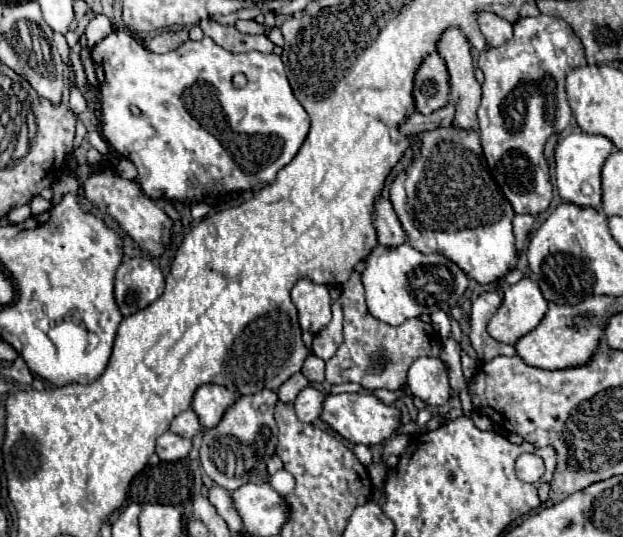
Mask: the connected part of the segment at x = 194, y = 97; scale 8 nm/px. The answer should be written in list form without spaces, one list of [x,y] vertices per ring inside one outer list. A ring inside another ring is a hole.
[[[115,29],[113,33],[103,37],[93,47],[91,59],[95,63],[95,73],[97,73],[97,81],[99,81],[99,93],[101,93],[101,109],[99,109],[101,133],[123,157],[133,161],[133,165],[139,171],[139,185],[151,199],[169,199],[169,201],[187,201],[189,203],[189,201],[199,201],[205,195],[229,193],[229,191],[251,191],[251,189],[259,189],[263,185],[271,185],[275,175],[279,173],[279,169],[285,167],[297,155],[299,147],[303,145],[303,141],[309,133],[309,115],[303,109],[303,105],[297,101],[297,97],[293,95],[293,89],[291,89],[289,79],[285,75],[285,65],[283,65],[279,55],[265,55],[265,53],[259,53],[259,51],[249,51],[249,53],[237,53],[235,55],[235,53],[223,49],[221,45],[217,45],[209,37],[205,37],[203,41],[187,41],[171,53],[155,55],[149,49],[145,49],[131,33],[127,33],[123,29]],[[235,73],[245,73],[247,75],[249,83],[243,89],[237,89],[229,81],[229,77],[233,77]],[[131,105],[137,105],[141,109],[139,117],[131,113]]]

